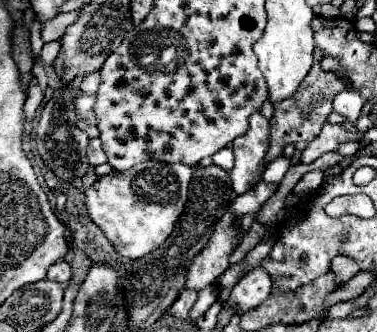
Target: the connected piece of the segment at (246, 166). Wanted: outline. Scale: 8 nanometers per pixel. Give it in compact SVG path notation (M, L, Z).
M256 112L250 116L248 132L232 142L236 164L230 172L230 178L236 194L246 194L254 184L262 180L268 144L270 144L270 122L260 112Z

